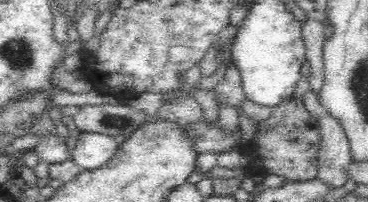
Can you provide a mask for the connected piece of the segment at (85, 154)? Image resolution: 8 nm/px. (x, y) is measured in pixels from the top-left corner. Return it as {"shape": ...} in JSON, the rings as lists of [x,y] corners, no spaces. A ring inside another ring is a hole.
{"shape":[[[82,133],[75,141],[70,160],[83,171],[95,171],[106,166],[119,147],[114,136],[98,133]]]}

